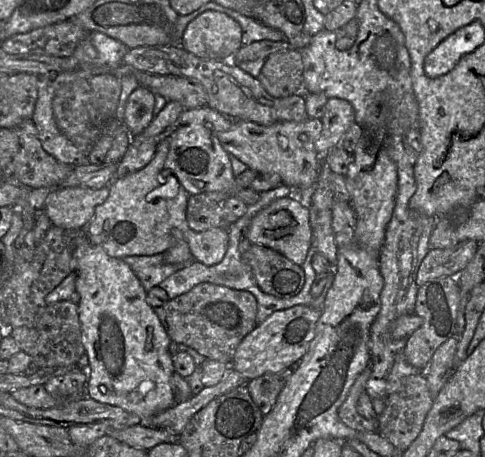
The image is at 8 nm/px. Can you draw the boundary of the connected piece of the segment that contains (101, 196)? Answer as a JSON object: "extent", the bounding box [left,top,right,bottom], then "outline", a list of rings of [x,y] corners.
{"extent":[44,186,109,229],"outline":[[[109,186],[102,188],[59,187],[45,200],[44,210],[53,225],[66,229],[86,229],[96,207],[109,195]]]}

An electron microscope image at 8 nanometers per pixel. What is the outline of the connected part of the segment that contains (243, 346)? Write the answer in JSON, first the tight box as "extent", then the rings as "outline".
{"extent":[231,305,322,381],"outline":[[[295,305],[272,313],[241,341],[231,368],[250,381],[266,373],[276,373],[291,367],[307,353],[321,314],[322,310],[306,305]]]}

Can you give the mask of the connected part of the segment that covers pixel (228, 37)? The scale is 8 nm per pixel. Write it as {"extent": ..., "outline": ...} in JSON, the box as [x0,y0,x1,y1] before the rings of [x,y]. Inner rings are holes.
{"extent":[180,10,242,60],"outline":[[[207,10],[186,27],[180,45],[204,59],[230,60],[242,46],[242,29],[230,16]]]}

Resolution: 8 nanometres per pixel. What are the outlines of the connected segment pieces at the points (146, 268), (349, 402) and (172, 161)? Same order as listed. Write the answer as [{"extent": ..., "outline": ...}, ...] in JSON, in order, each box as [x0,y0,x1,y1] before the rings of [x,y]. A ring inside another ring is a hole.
[{"extent":[123,253,192,292],"outline":[[[163,253],[150,256],[126,256],[123,260],[139,278],[146,292],[158,286],[174,272],[192,263],[167,264],[163,261]]]},{"extent":[338,366,379,432],"outline":[[[370,366],[364,369],[352,385],[348,396],[338,410],[338,416],[348,427],[360,432],[378,432],[379,420],[377,418],[367,419],[357,411],[357,403],[360,395],[366,391],[366,384],[370,377]]]},{"extent":[164,106,260,205],"outline":[[[209,106],[184,110],[175,122],[174,131],[170,135],[164,172],[174,175],[189,195],[221,192],[252,205],[259,200],[260,193],[251,187],[237,188],[229,153],[224,150],[218,139],[220,132],[231,128],[232,121],[233,119]]]}]

